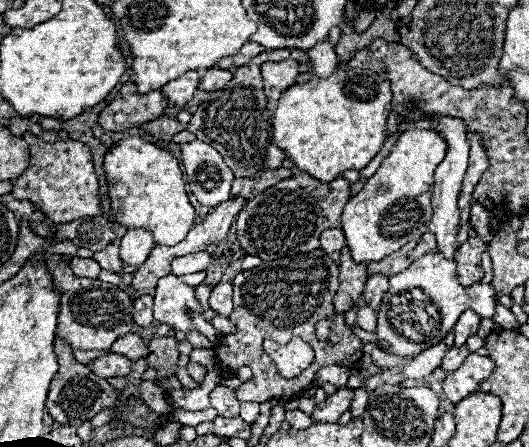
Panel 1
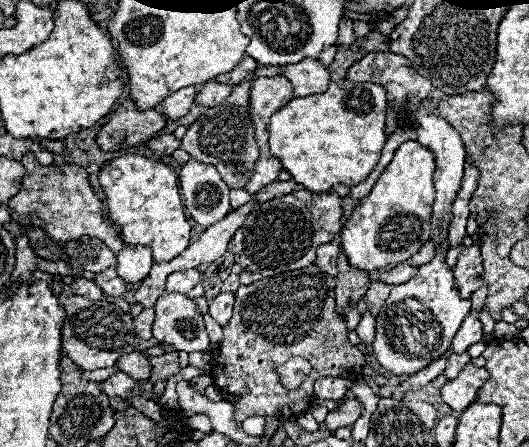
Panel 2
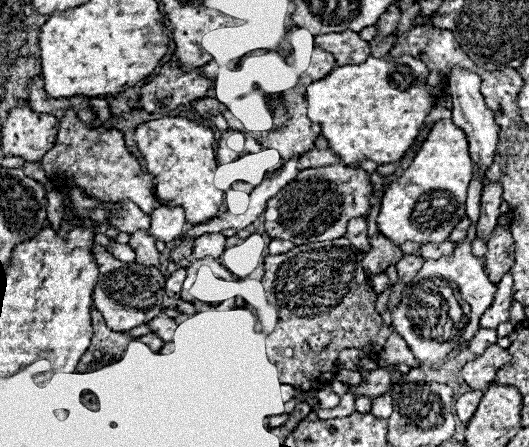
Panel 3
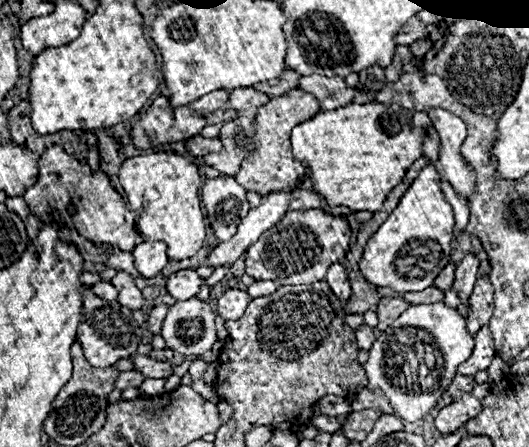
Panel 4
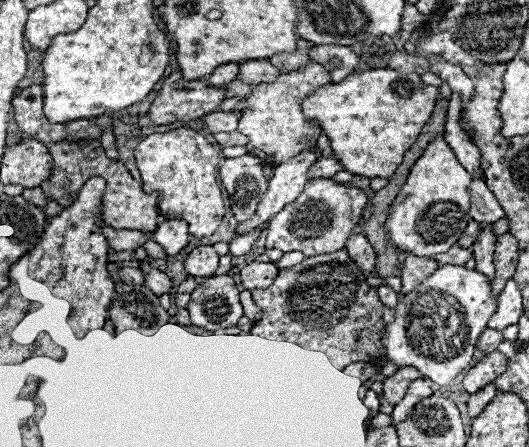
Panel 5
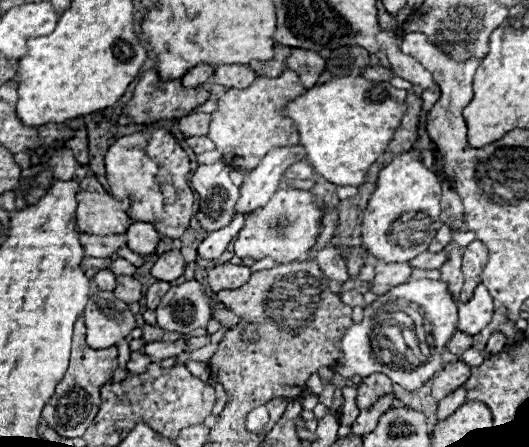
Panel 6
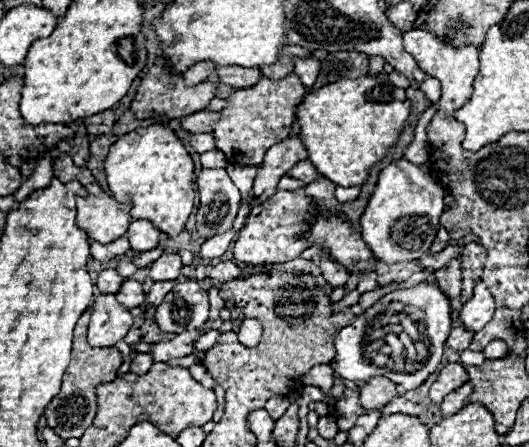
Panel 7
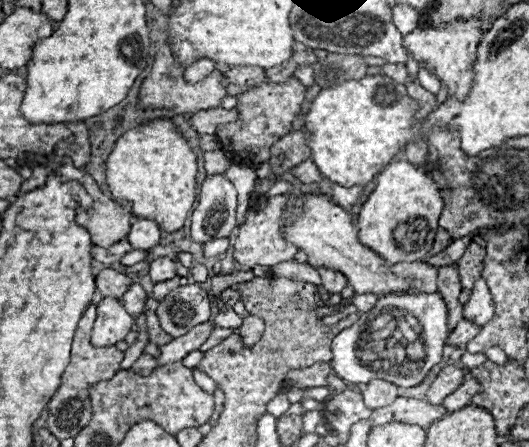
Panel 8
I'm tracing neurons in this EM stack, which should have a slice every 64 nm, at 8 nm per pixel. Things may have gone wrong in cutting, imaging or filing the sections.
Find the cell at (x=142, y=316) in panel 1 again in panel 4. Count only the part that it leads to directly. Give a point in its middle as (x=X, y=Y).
(x=155, y=320)

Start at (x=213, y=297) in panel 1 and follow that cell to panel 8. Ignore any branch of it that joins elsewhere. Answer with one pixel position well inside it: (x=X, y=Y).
(x=226, y=266)

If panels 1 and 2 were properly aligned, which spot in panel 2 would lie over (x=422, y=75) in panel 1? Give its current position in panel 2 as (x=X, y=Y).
(x=415, y=85)

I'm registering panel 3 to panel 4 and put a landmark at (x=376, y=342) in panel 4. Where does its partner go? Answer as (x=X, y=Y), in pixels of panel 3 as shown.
(x=398, y=297)

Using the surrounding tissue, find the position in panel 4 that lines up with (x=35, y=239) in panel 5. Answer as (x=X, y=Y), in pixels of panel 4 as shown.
(x=15, y=249)

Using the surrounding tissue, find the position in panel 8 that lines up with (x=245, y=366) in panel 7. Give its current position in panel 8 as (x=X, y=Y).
(x=245, y=366)

